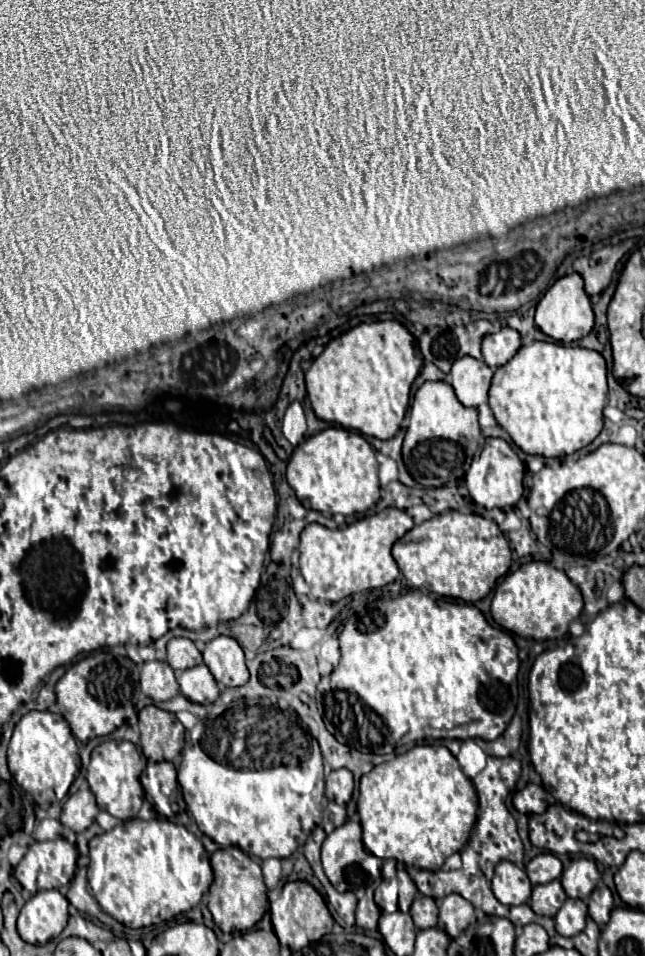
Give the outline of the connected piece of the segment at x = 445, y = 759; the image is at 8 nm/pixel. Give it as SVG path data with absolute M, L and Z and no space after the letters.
M415 746L389 762L375 766L360 779L357 812L363 828L363 844L377 858L395 858L423 870L439 870L445 858L459 852L469 840L477 818L477 792L461 772L457 758L445 746Z

